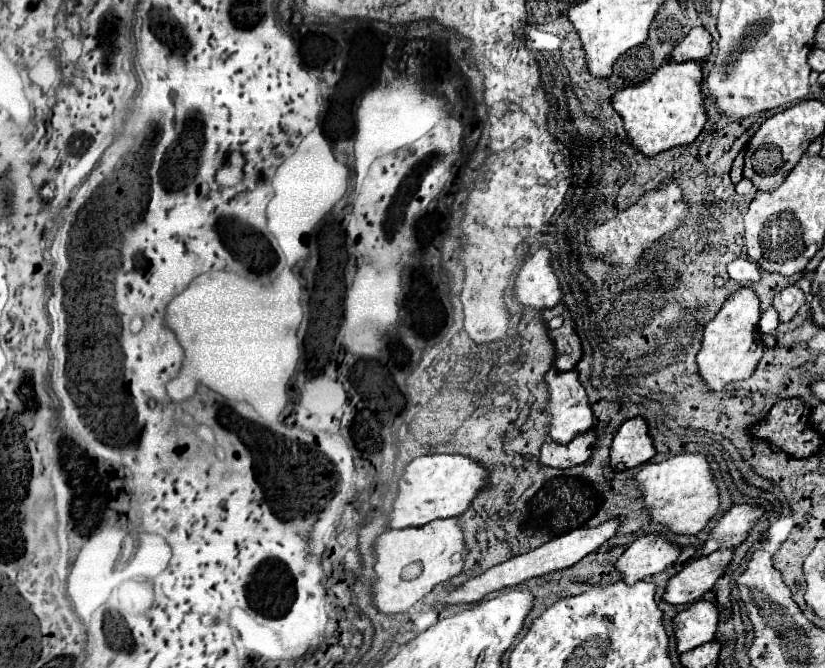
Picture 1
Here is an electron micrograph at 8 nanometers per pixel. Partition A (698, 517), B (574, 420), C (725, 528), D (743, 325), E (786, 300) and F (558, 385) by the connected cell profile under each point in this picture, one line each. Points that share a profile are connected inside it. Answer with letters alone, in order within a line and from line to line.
A
B F
C
D
E

